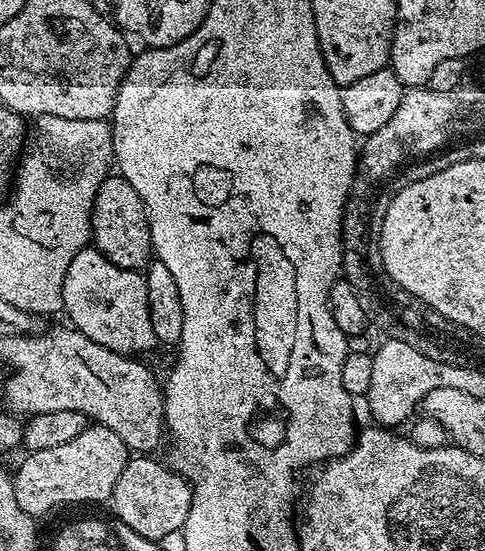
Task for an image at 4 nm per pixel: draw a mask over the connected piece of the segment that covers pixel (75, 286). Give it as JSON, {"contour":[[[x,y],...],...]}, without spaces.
{"contour":[[[89,247],[74,255],[66,271],[66,283],[62,283],[62,299],[63,312],[72,320],[69,322],[94,343],[125,355],[144,355],[140,353],[157,348],[154,327],[150,327],[144,273],[110,263],[99,249]]]}

